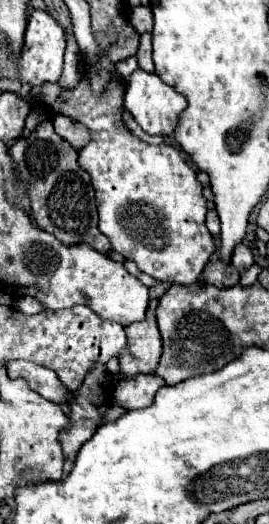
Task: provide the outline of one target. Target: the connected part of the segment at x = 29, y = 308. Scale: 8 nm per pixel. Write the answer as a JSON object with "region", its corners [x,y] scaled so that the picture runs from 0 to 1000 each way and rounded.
{"region":[[[112,565],[67,571],[59,590],[97,601],[126,601],[164,592],[149,576]]]}

